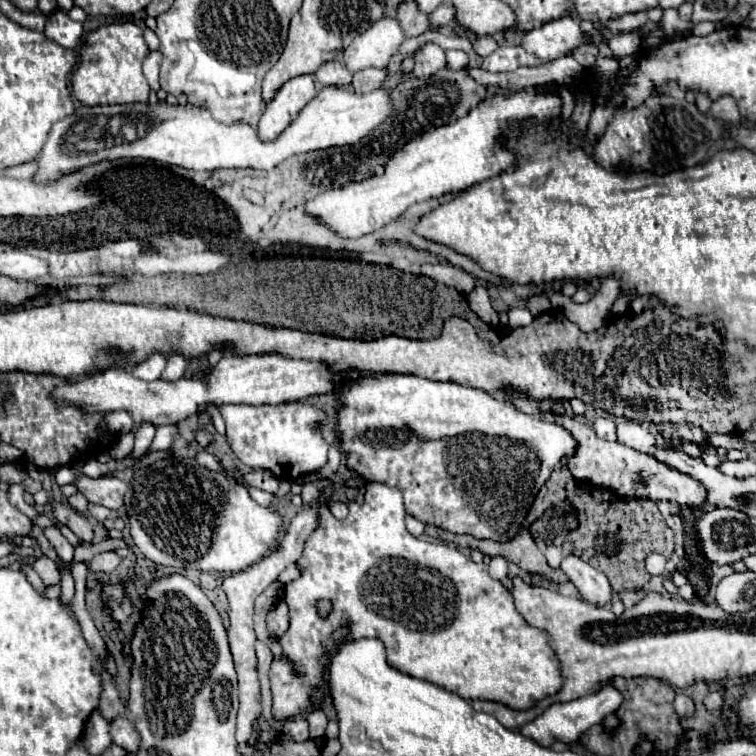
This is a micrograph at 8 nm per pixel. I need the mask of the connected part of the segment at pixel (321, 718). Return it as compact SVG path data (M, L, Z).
M311 709L305 719L309 721L309 731L311 731L311 739L319 741L319 745L323 743L323 735L325 735L325 725L327 725L327 717L321 709Z

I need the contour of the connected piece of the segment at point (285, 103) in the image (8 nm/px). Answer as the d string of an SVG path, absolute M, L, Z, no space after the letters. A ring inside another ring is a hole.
M299 75L289 79L275 95L275 99L265 107L259 121L261 141L275 141L291 123L293 117L317 95L313 75Z

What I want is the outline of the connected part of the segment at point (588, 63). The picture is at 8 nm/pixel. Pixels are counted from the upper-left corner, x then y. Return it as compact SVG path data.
M583 43L573 51L573 59L577 63L581 63L583 67L587 67L587 69L591 69L595 65L597 57L599 57L599 51L597 51L595 43Z

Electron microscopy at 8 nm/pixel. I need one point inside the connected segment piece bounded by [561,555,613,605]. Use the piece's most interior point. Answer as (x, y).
(592, 584)

